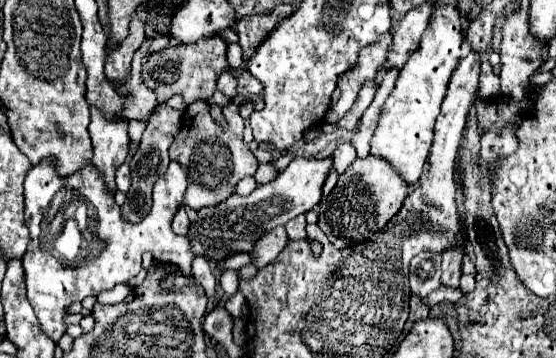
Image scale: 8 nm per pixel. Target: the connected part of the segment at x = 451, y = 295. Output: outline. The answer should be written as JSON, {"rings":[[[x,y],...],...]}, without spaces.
{"rings":[[[440,286],[438,289],[431,292],[427,297],[425,297],[423,301],[427,306],[432,307],[441,303],[444,300],[456,304],[461,297],[462,293],[459,288]]]}

